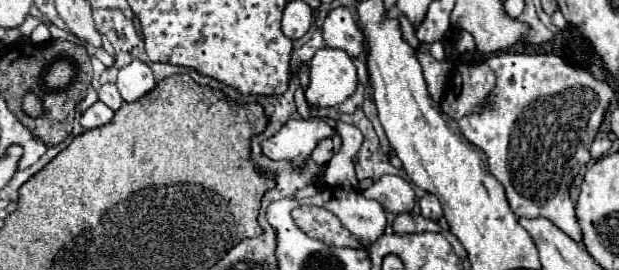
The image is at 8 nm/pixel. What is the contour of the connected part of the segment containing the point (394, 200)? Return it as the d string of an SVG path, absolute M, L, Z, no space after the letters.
M381 176L363 194L367 198L377 200L385 210L389 210L393 214L411 212L415 206L413 186L399 176Z

